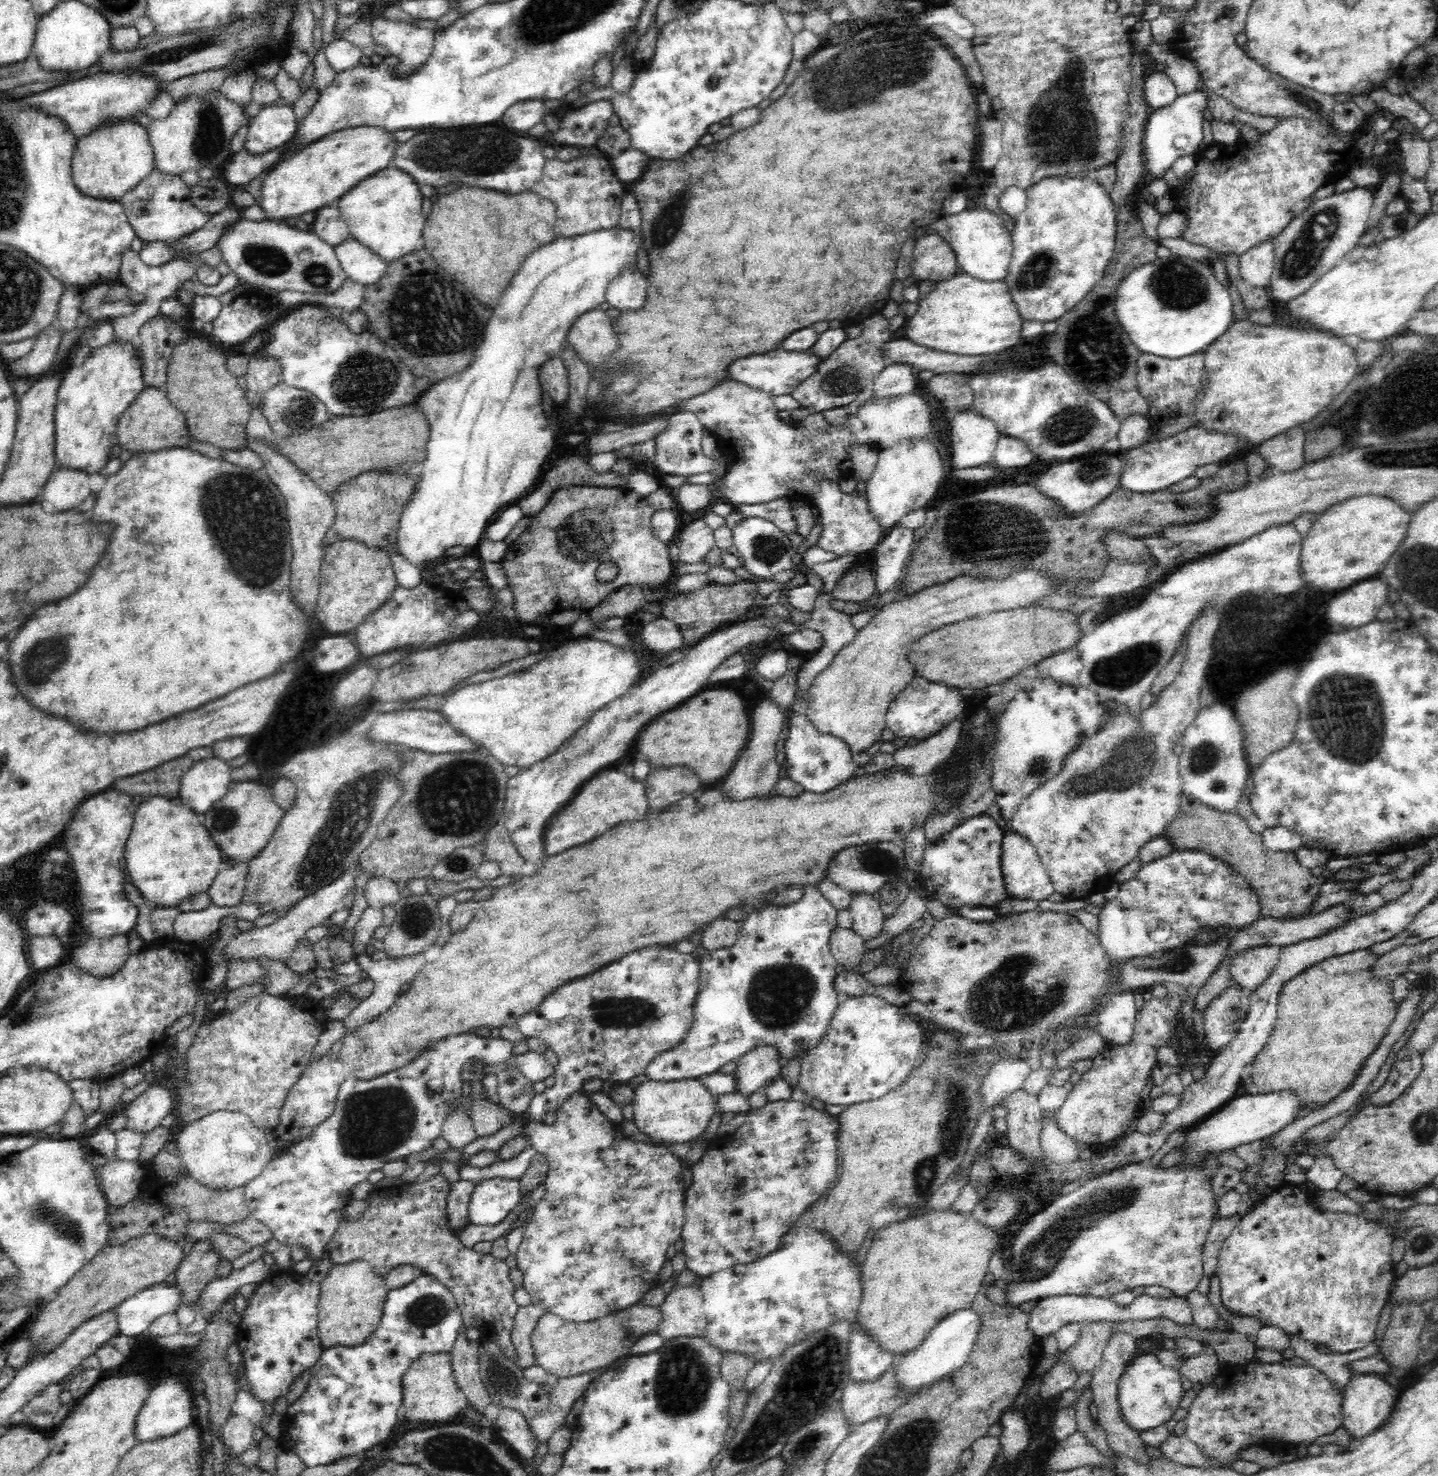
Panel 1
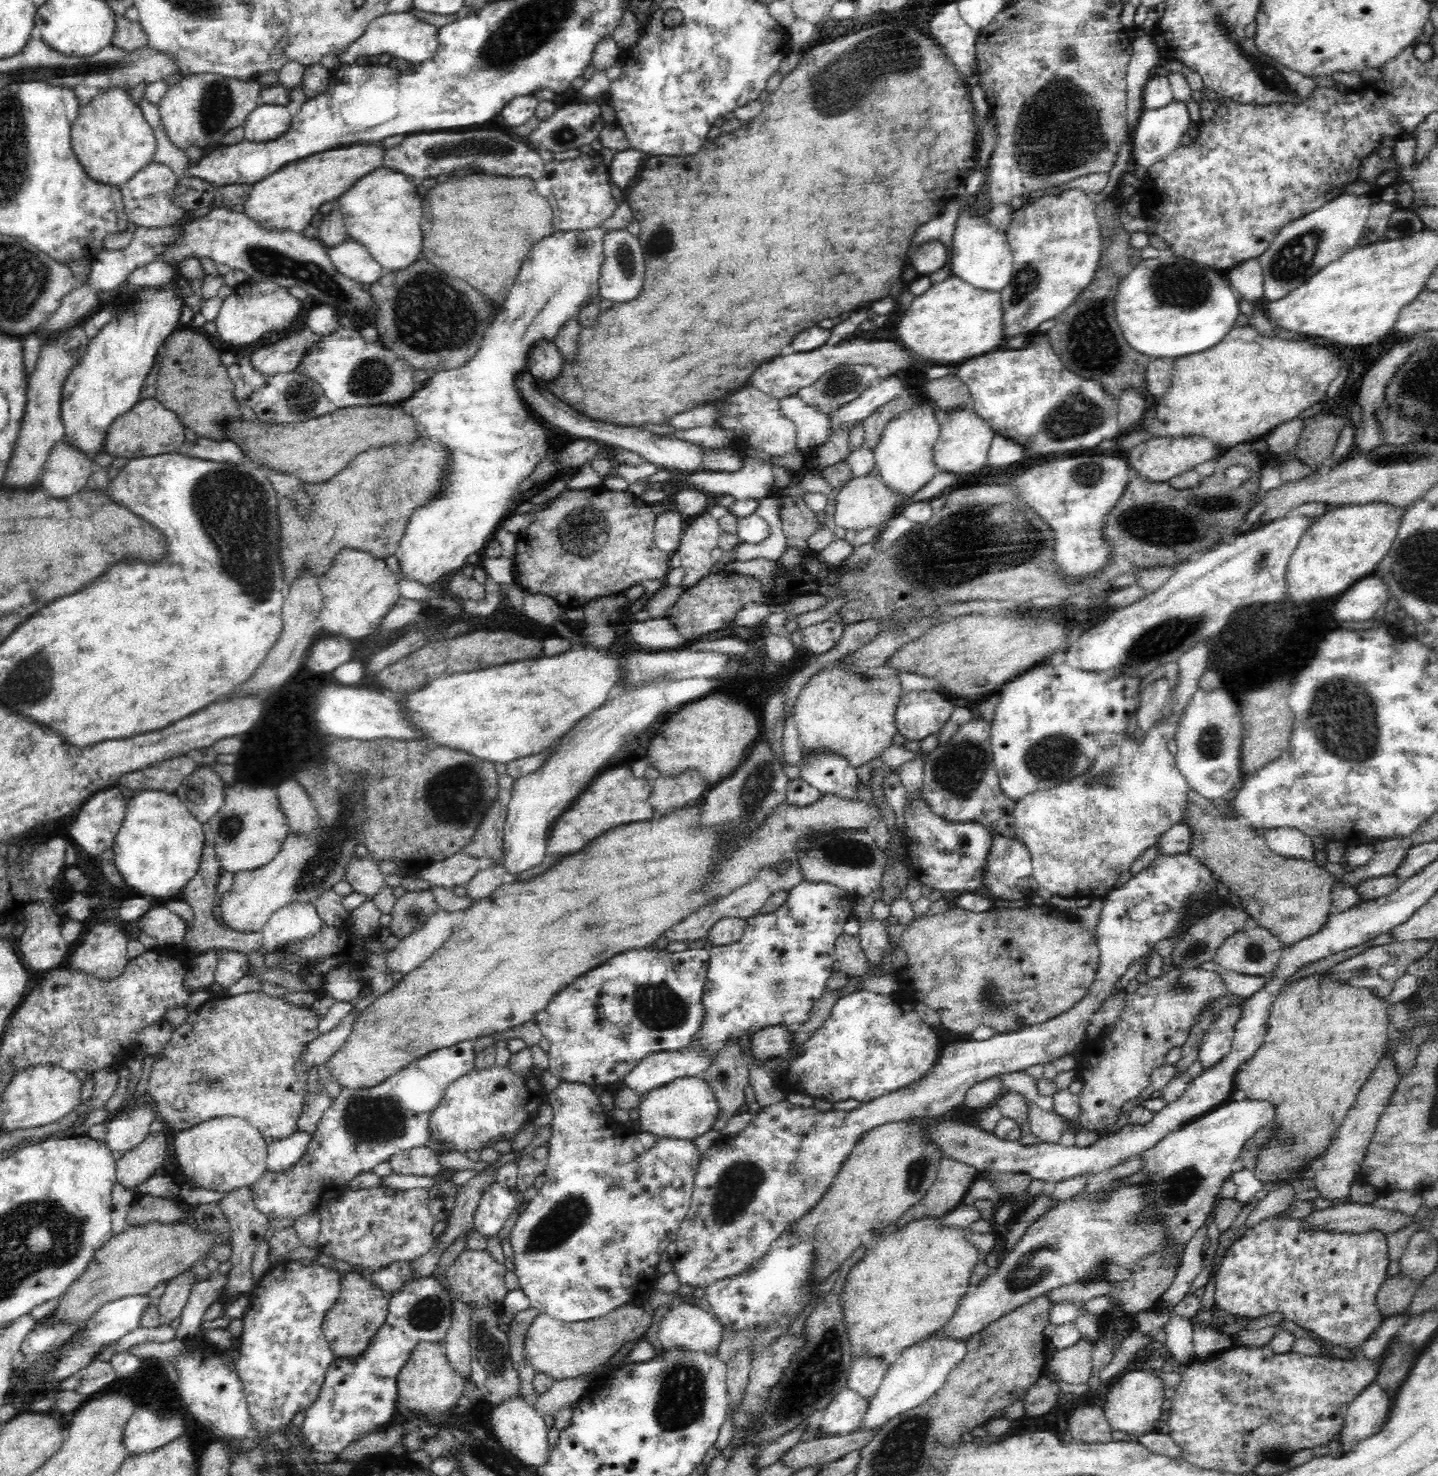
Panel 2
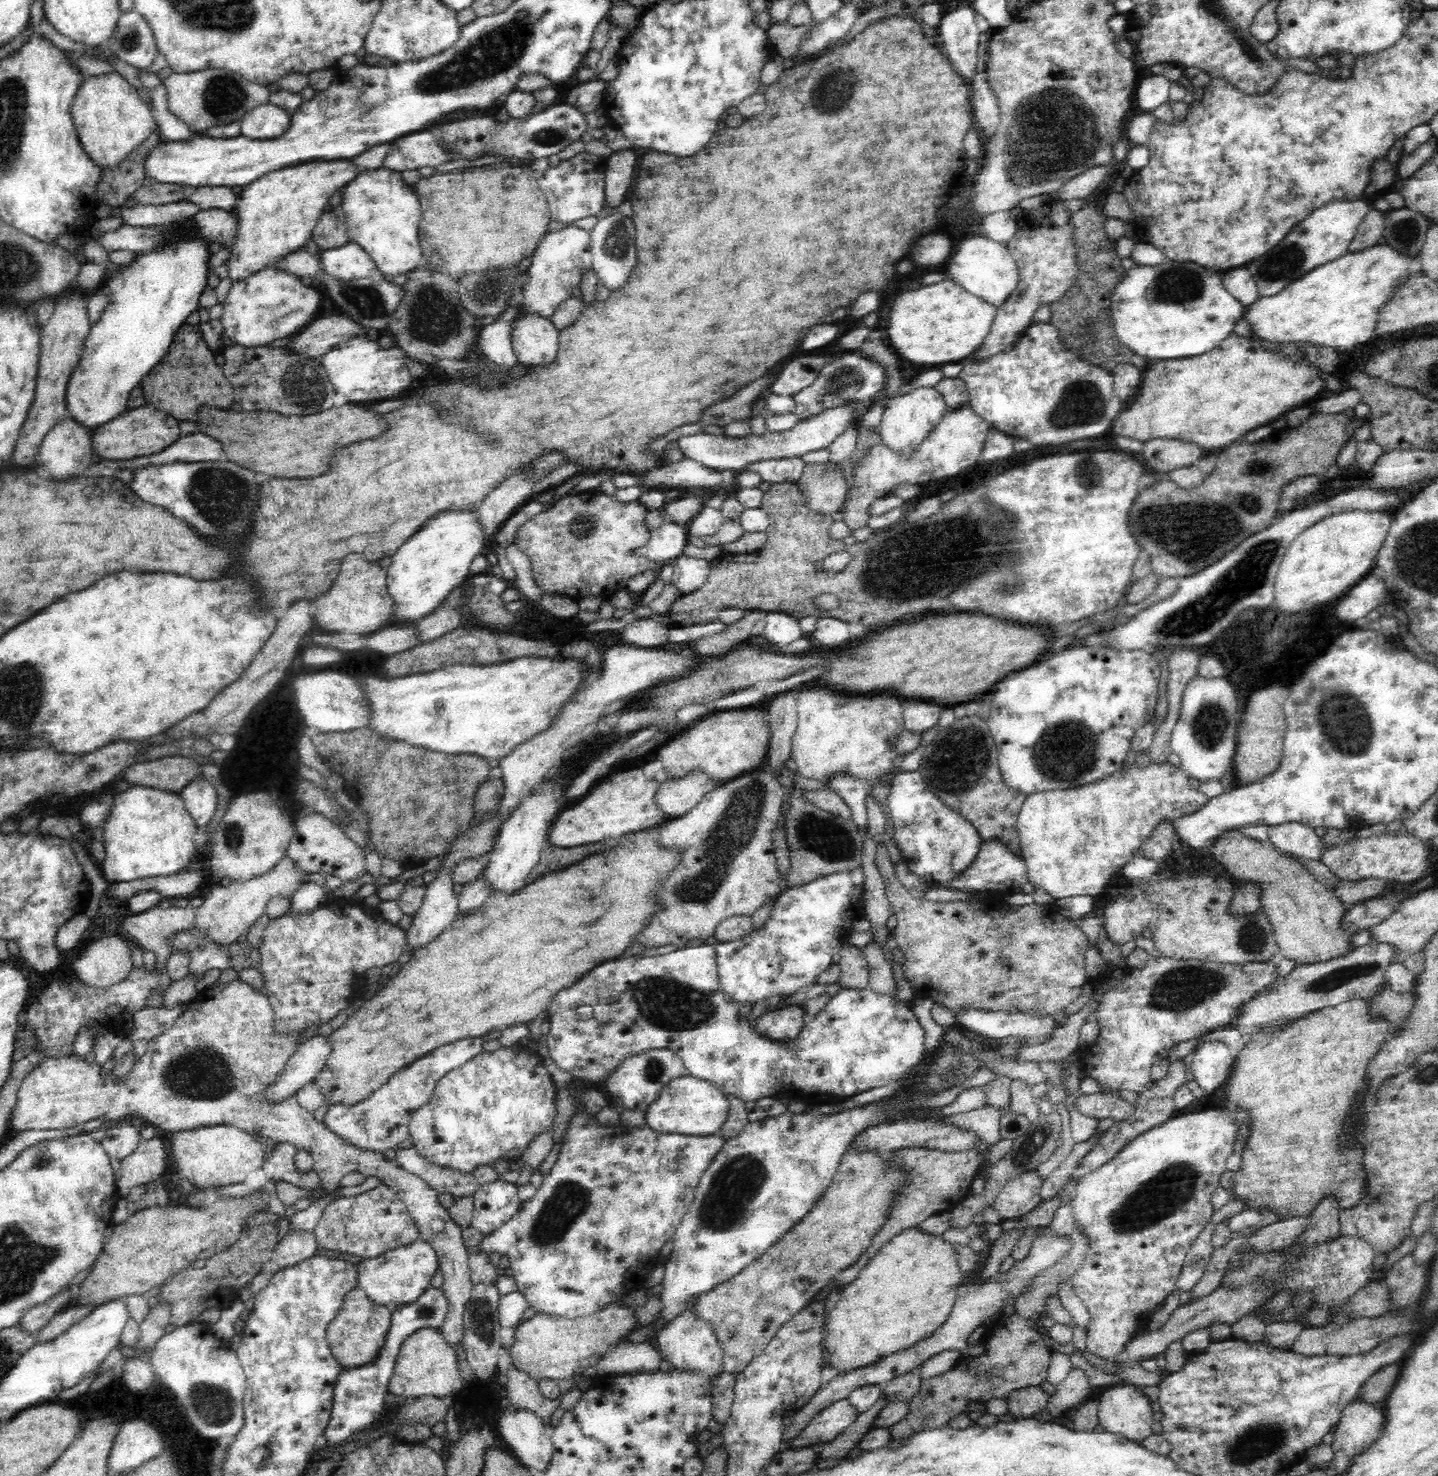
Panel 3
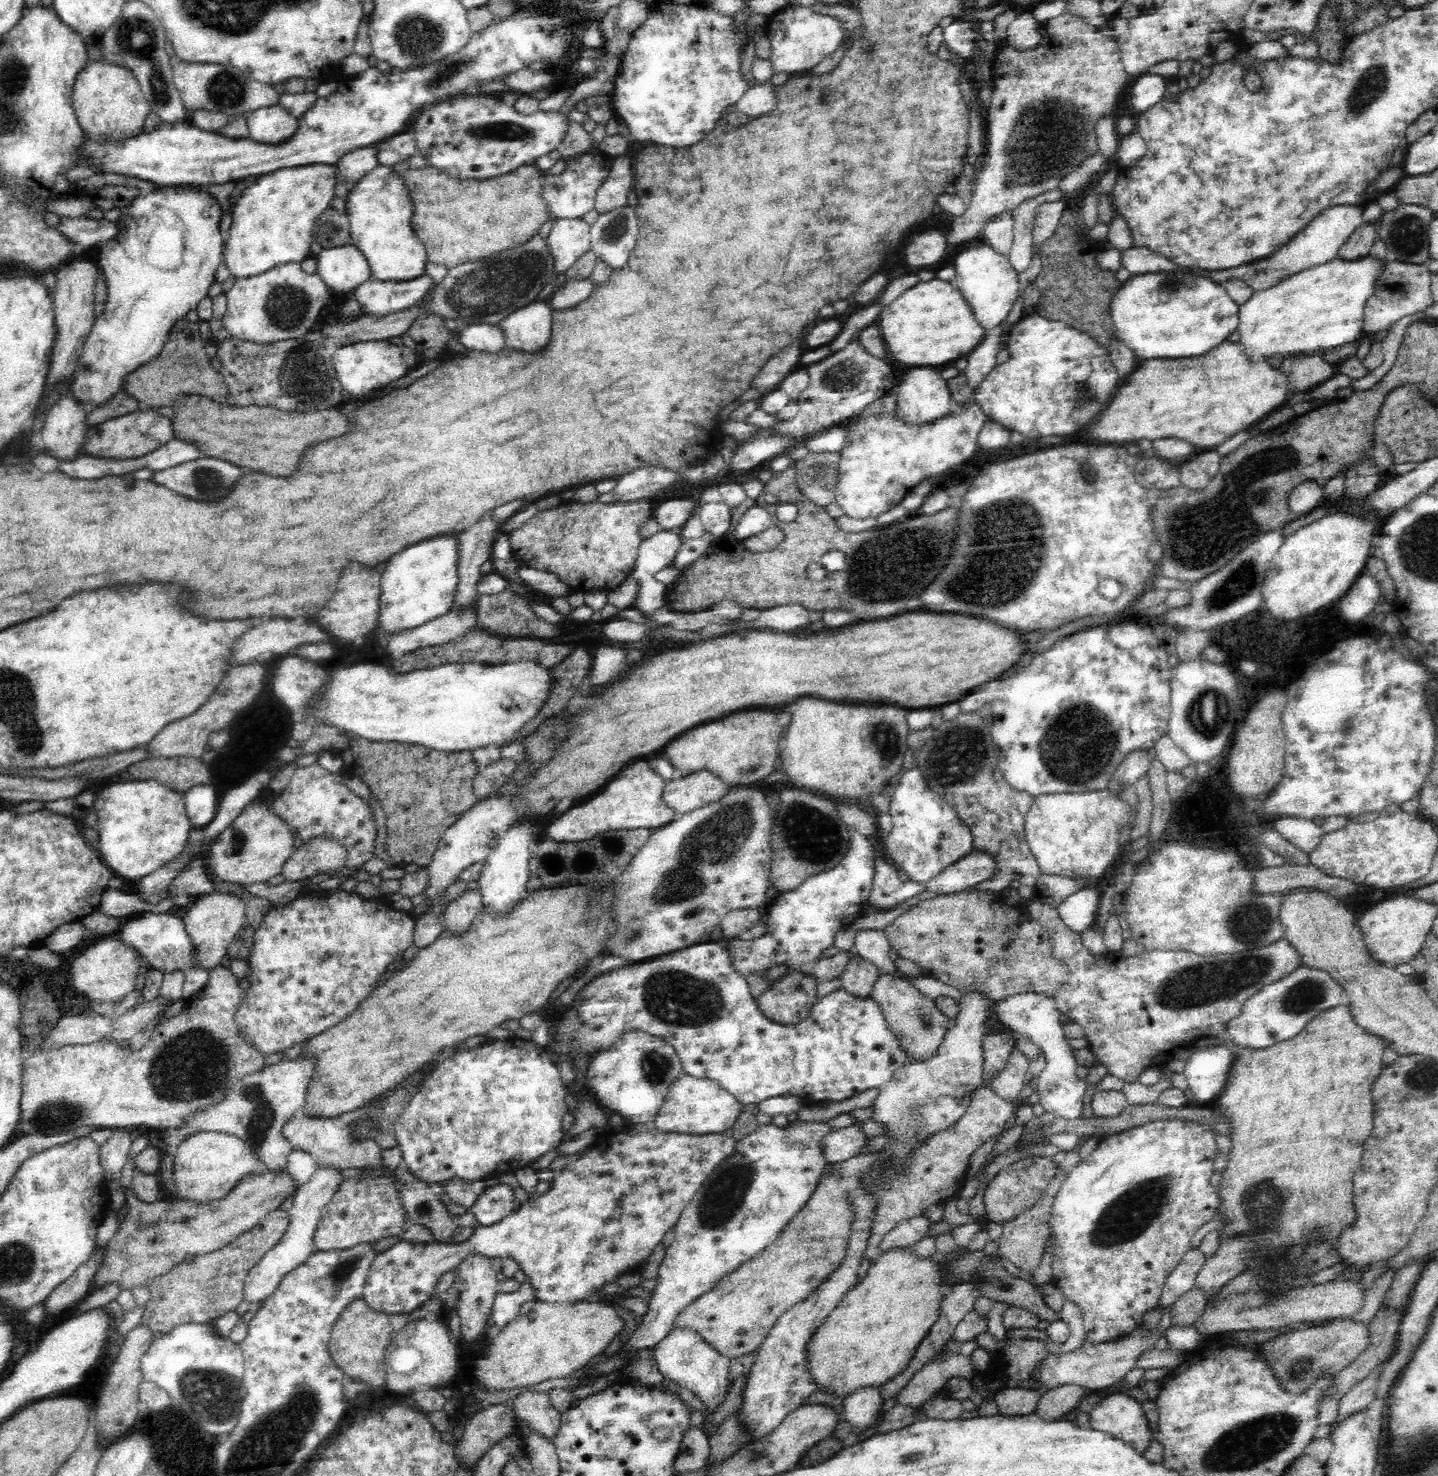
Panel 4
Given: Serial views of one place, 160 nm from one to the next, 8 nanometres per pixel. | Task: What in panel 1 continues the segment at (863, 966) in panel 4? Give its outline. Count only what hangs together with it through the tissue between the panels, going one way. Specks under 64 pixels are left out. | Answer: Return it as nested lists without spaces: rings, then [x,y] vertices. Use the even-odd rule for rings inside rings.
[[[836,927],[831,932],[831,953],[837,964],[843,966],[844,971],[858,972],[856,968],[862,960],[863,954],[869,946],[865,940],[854,931]]]

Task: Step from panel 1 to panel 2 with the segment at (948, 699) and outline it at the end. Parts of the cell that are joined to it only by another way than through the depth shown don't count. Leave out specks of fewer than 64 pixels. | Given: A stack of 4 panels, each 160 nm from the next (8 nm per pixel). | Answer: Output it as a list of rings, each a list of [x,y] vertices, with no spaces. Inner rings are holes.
[[[912,690],[904,694],[895,710],[897,732],[907,740],[921,741],[939,732],[955,706],[936,690]]]

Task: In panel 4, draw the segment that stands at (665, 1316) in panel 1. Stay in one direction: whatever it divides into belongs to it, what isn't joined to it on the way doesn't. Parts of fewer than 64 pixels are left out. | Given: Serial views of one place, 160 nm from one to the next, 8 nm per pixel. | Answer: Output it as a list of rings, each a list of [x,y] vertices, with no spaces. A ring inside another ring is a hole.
[[[684,1327],[673,1328],[666,1338],[655,1344],[652,1351],[663,1376],[694,1392],[707,1406],[707,1411],[703,1413],[706,1418],[724,1402],[730,1388],[728,1369],[731,1358],[722,1356],[712,1345],[704,1342],[696,1332]]]

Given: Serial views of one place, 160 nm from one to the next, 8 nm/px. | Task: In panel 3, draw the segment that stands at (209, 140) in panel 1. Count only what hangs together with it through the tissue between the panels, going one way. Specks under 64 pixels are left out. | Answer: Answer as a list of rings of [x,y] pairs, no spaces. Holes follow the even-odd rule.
[[[220,68],[173,73],[163,83],[168,89],[168,110],[186,122],[192,133],[205,133],[214,124],[240,121],[247,112],[268,104],[271,96],[266,85],[254,83],[242,75]]]

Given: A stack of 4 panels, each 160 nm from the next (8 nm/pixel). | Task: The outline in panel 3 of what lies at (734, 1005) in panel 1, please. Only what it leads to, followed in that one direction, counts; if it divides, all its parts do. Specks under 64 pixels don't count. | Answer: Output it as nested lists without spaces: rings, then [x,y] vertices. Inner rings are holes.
[[[858,866],[848,872],[828,873],[795,887],[788,887],[773,903],[772,912],[762,928],[752,929],[746,936],[733,941],[718,942],[715,947],[719,980],[725,992],[739,1002],[746,1011],[752,1007],[786,999],[816,978],[833,962],[834,954],[841,951],[844,940],[851,934],[852,923],[863,916],[864,871]],[[646,1049],[638,1054],[624,1056],[617,1068],[609,1072],[604,1086],[612,1096],[618,1098],[615,1104],[625,1106],[626,1109],[638,1108],[646,1112],[659,1092],[672,1079],[686,1075],[688,1075],[688,1069],[670,1049]]]

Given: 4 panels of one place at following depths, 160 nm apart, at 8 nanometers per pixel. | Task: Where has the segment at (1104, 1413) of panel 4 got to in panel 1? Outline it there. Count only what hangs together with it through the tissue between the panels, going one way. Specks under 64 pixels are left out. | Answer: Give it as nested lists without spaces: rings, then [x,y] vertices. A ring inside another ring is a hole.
[[[1157,1351],[1133,1358],[1125,1368],[1117,1389],[1117,1406],[1119,1416],[1126,1426],[1134,1431],[1148,1430],[1168,1422],[1179,1408],[1184,1396],[1182,1373],[1178,1365],[1166,1366],[1158,1359]]]

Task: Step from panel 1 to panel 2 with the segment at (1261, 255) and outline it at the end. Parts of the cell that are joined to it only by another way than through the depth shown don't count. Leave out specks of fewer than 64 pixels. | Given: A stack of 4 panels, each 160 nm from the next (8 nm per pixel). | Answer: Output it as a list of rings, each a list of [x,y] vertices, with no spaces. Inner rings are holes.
[[[1256,259],[1247,260],[1238,266],[1225,271],[1232,290],[1239,298],[1251,303],[1261,302],[1264,292],[1264,275],[1261,274],[1260,263]]]

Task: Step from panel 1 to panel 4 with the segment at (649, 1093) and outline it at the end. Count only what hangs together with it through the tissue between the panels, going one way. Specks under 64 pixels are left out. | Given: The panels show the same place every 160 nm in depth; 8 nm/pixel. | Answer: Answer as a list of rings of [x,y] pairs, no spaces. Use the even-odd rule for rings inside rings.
[[[684,1075],[677,1078],[669,1087],[666,1098],[660,1106],[653,1124],[661,1132],[691,1133],[704,1135],[705,1133],[727,1133],[736,1124],[744,1104],[736,1100],[727,1090],[710,1079],[694,1078]]]

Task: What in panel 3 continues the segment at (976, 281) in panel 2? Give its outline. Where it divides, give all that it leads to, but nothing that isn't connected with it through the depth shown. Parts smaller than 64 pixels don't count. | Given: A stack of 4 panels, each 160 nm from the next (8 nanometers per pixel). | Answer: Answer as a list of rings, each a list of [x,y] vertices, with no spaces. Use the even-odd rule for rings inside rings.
[[[969,234],[955,246],[953,254],[944,264],[944,270],[948,278],[960,284],[968,294],[984,298],[997,309],[1007,302],[1019,284],[1019,268],[1007,245],[994,242],[982,234]]]

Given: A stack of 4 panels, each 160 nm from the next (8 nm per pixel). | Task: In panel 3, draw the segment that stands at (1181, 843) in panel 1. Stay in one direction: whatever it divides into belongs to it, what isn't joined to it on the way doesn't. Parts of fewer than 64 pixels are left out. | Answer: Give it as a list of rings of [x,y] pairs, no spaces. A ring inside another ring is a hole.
[[[1232,829],[1220,833],[1214,840],[1208,856],[1226,868],[1240,884],[1262,884],[1261,908],[1267,913],[1271,921],[1272,930],[1275,933],[1276,942],[1280,947],[1280,957],[1290,958],[1298,964],[1312,964],[1317,962],[1338,959],[1347,955],[1354,948],[1350,947],[1350,939],[1354,931],[1344,930],[1344,916],[1350,910],[1351,905],[1341,901],[1334,895],[1331,888],[1319,880],[1316,880],[1302,863],[1296,861],[1291,855],[1279,851],[1270,841],[1258,842],[1239,829]]]

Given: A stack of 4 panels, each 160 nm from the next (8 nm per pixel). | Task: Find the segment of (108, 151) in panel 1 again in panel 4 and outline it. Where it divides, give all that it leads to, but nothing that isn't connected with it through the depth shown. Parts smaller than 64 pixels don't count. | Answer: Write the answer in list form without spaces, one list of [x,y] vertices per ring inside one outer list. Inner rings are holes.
[[[100,60],[99,62],[90,61],[78,73],[74,85],[73,107],[83,132],[90,133],[94,139],[101,139],[102,137],[116,137],[116,139],[119,139],[126,135],[139,133],[143,129],[146,116],[148,116],[151,110],[149,103],[144,99],[139,82],[132,73],[132,70],[114,66],[114,64],[110,64],[107,60]]]

